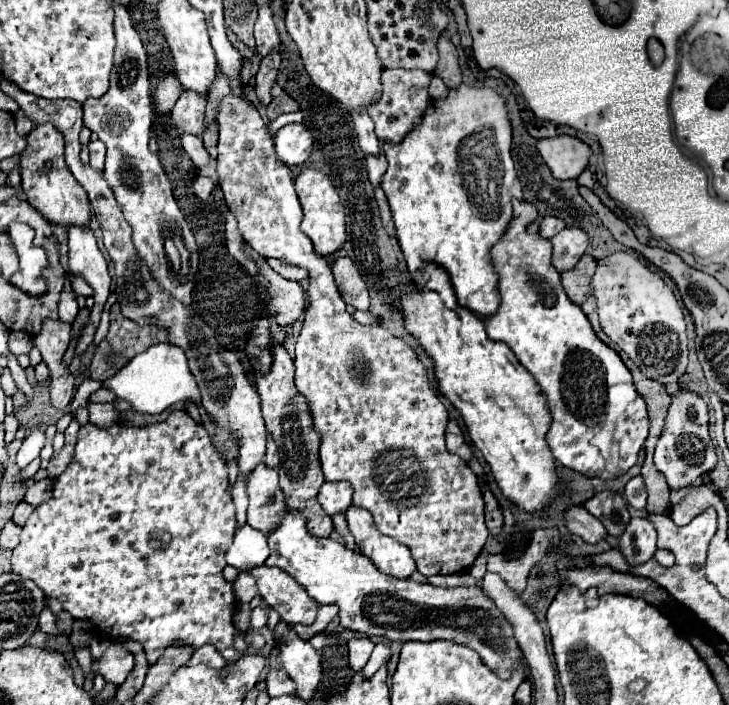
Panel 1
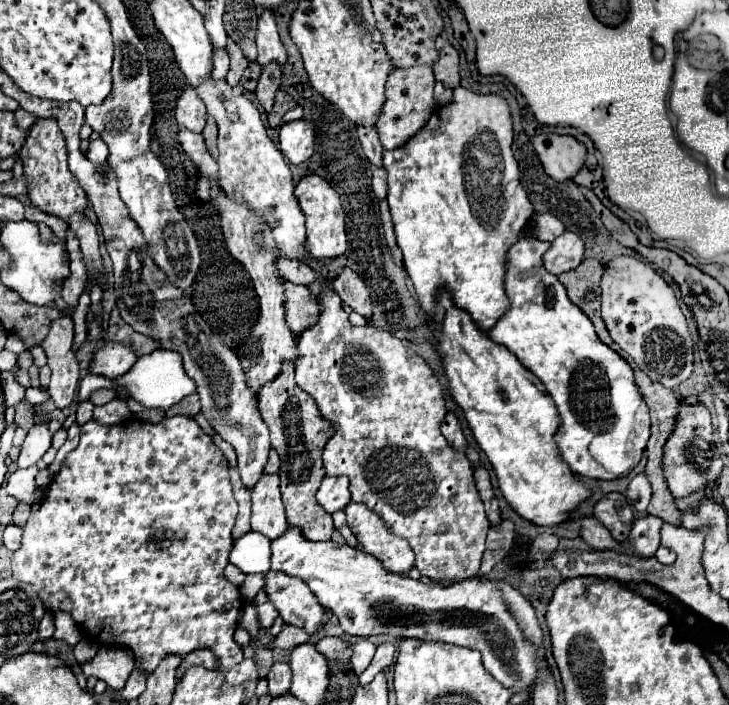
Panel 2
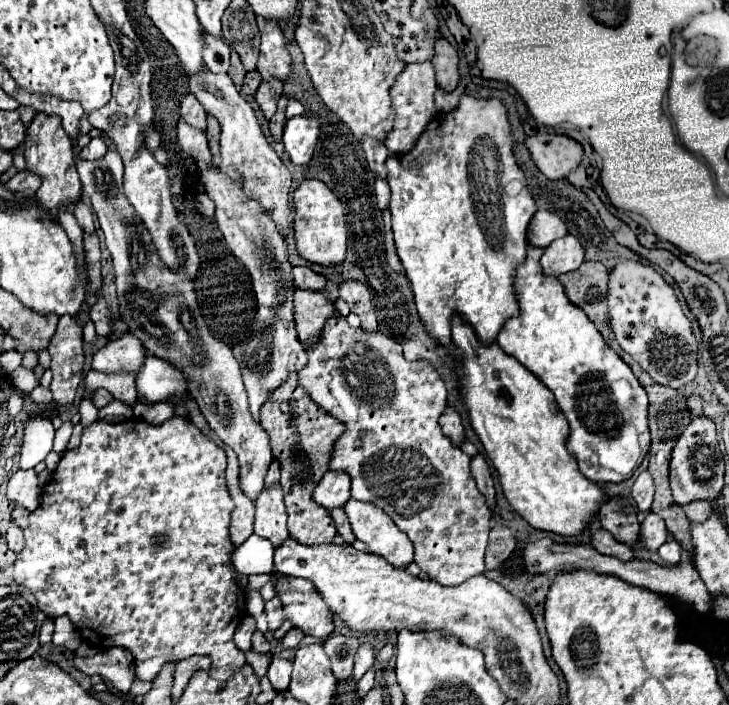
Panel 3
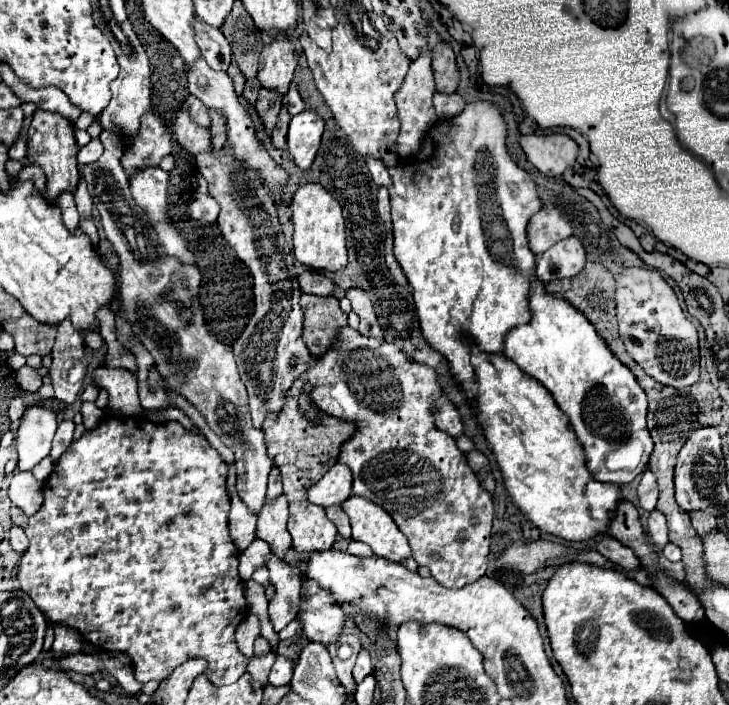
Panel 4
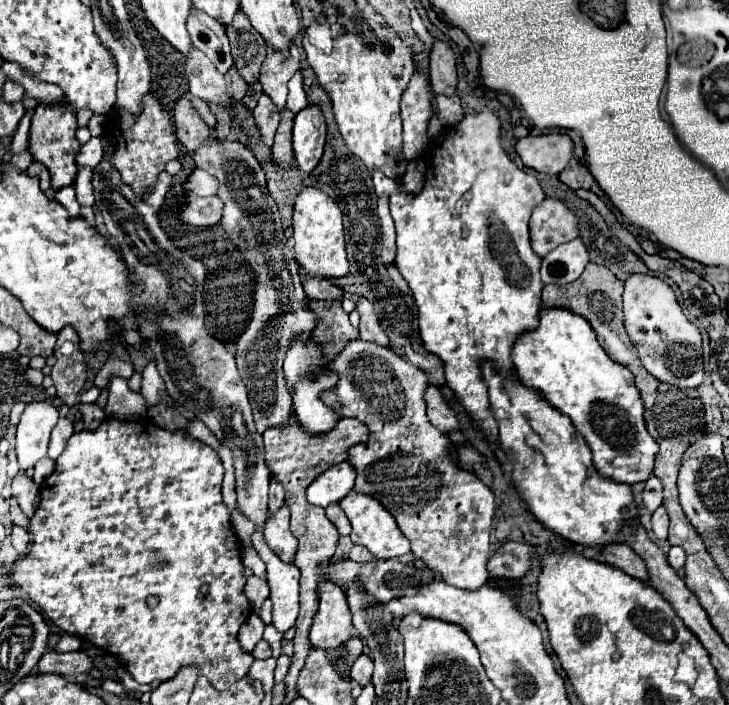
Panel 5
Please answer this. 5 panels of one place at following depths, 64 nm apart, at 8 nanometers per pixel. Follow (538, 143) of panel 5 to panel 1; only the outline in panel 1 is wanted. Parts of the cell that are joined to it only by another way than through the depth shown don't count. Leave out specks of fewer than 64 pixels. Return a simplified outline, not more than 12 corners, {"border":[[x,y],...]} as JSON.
{"border":[[572,136],[536,148],[556,180],[578,178],[592,154]]}

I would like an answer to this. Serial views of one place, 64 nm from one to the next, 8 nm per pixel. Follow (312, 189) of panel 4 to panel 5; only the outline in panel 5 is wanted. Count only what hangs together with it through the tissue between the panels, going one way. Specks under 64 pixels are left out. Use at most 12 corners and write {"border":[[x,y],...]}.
{"border":[[318,188],[294,204],[308,278],[348,274],[342,212]]}

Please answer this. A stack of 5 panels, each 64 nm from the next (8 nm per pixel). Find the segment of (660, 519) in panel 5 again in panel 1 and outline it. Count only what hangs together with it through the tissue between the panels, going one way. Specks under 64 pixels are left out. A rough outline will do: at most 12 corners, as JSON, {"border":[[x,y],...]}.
{"border":[[632,518],[620,536],[620,552],[642,564],[656,552],[656,528]]}

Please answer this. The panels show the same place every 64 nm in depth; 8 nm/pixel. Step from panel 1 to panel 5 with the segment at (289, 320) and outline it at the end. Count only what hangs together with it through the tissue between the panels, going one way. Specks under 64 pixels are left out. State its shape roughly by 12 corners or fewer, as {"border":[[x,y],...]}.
{"border":[[314,302],[326,360],[334,360],[358,328],[340,302]]}

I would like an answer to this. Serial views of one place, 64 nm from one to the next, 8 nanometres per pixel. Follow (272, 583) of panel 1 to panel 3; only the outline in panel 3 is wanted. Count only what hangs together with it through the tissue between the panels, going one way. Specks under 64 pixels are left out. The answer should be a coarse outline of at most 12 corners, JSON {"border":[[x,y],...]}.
{"border":[[274,580],[284,614],[326,640],[334,614],[310,580]]}

